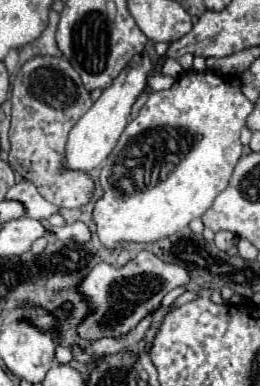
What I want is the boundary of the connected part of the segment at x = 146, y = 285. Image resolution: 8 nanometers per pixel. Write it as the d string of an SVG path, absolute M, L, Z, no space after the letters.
M142 250L138 252L138 256L134 260L130 260L128 264L124 264L122 268L114 268L112 264L106 264L106 262L100 262L96 264L76 286L78 294L84 298L84 302L88 304L88 316L78 324L76 332L82 340L98 340L98 338L120 338L120 336L126 336L132 328L136 328L136 324L140 320L144 320L148 314L152 314L160 304L162 304L162 298L178 288L178 286L186 286L190 282L190 272L178 264L168 264L164 260L160 260L154 252L150 250Z

